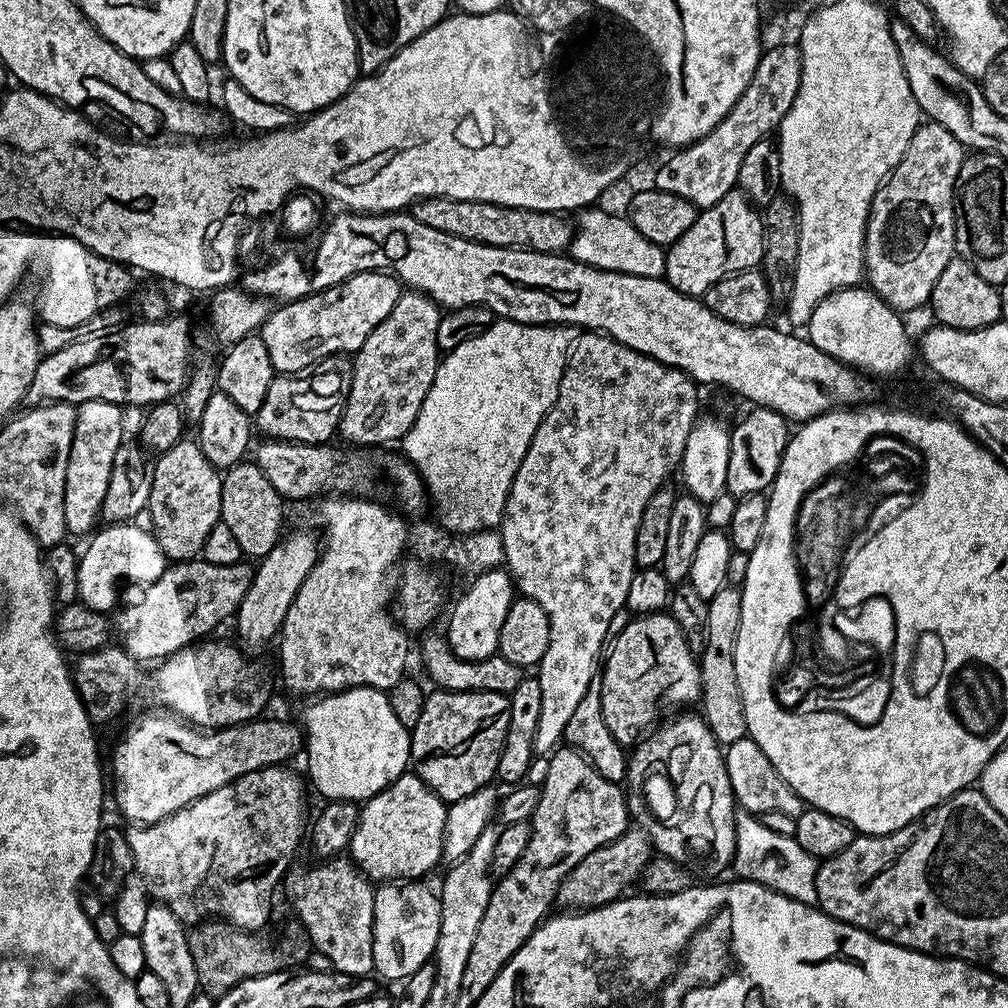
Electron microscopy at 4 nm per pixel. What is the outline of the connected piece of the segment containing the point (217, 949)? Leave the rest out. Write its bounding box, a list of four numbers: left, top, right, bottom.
[188,918,314,998]

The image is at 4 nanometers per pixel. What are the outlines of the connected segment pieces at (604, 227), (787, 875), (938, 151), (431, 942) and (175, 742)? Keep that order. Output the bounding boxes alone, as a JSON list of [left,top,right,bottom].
[[570,206,666,278],[736,810,818,904],[864,123,966,314],[372,882,440,981],[110,710,306,826]]

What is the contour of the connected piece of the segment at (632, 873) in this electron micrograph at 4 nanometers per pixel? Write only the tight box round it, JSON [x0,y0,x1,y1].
[556,827,653,910]

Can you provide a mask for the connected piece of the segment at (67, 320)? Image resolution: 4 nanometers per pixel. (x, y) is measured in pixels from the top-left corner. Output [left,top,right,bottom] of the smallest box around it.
[32,234,133,328]

